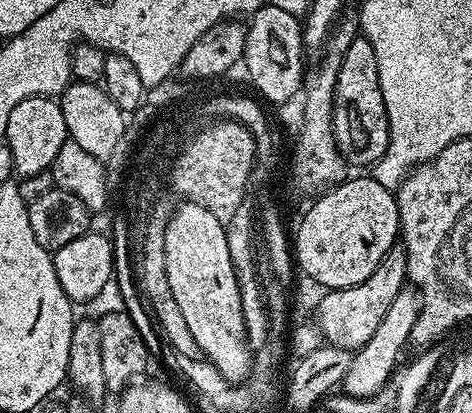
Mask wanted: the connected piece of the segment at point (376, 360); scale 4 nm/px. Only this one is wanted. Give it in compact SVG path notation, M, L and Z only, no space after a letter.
M404 287L396 299L392 299L392 307L384 311L384 319L380 319L380 327L372 334L372 339L353 354L346 368L344 379L340 383L341 392L349 396L372 397L387 388L390 377L398 369L403 360L402 352L411 344L412 327L416 327L416 319L422 310L423 294L417 288Z

